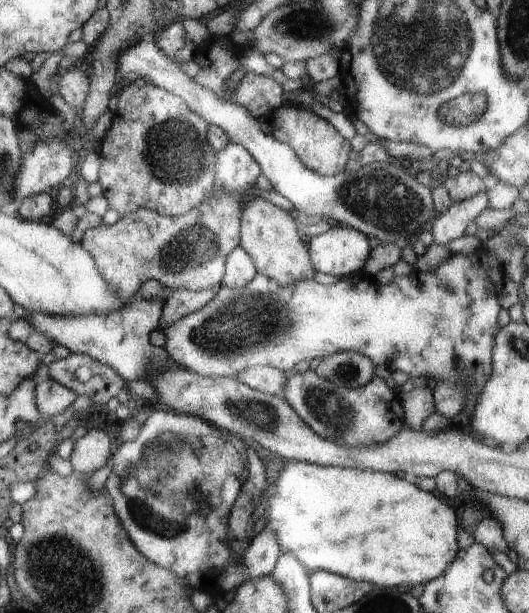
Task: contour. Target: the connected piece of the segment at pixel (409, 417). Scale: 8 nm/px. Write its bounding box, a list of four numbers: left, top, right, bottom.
[399,383,434,430]

